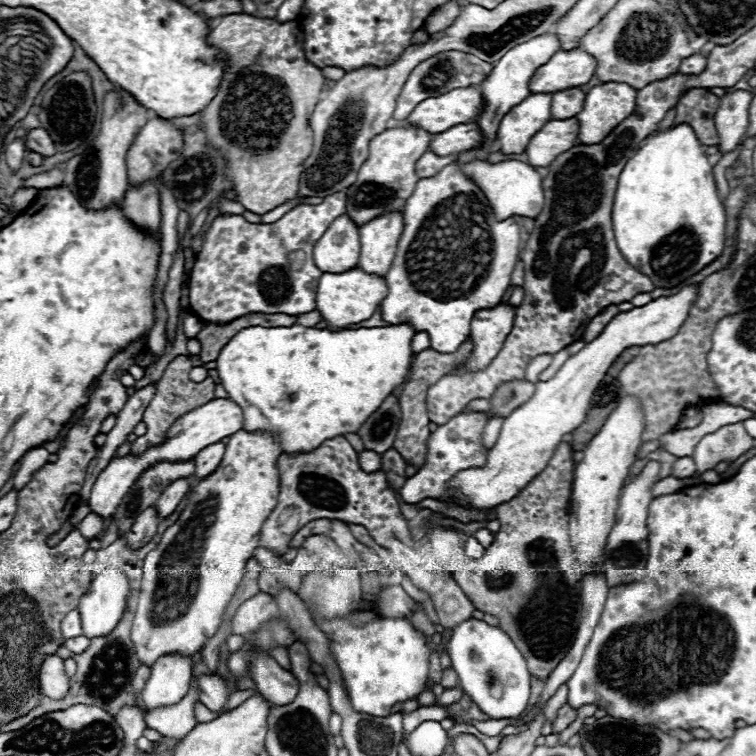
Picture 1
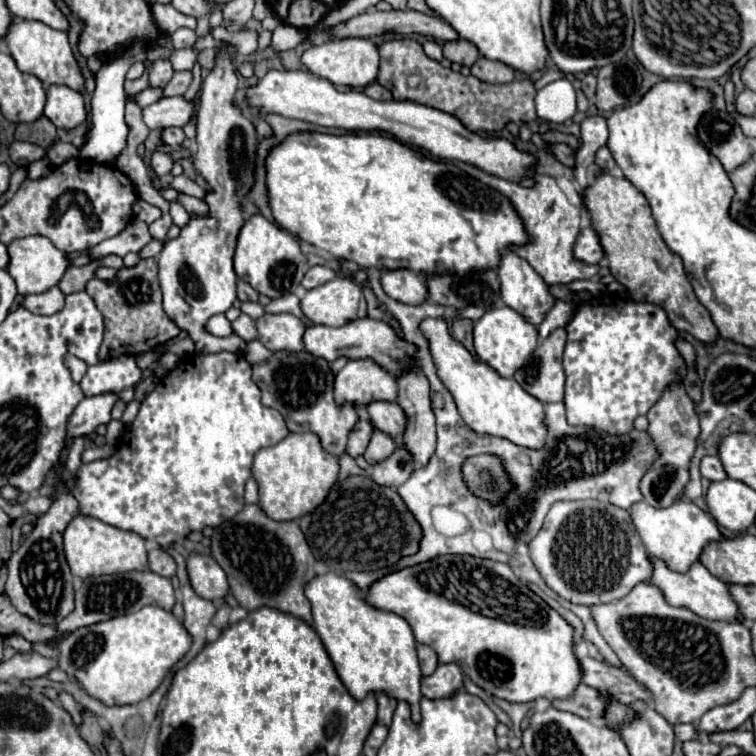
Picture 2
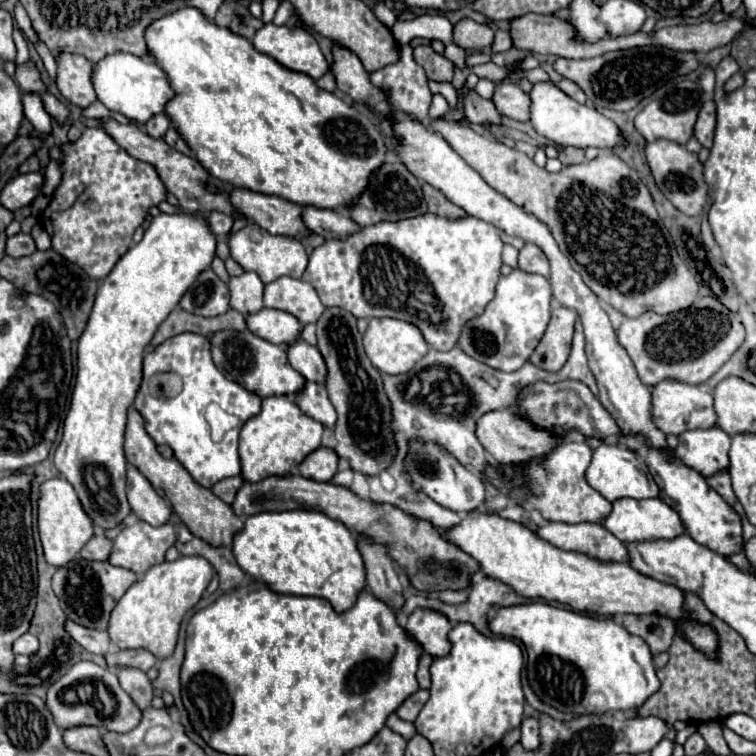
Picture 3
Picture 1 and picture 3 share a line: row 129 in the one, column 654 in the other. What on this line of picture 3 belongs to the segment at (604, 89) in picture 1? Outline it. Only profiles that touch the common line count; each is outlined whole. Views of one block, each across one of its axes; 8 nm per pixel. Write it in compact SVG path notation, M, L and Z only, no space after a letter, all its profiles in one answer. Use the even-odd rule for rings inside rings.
M478 510L472 512L470 518L462 520L460 526L444 530L444 538L456 542L456 546L460 546L462 550L468 550L468 554L472 554L480 562L484 574L512 586L518 594L524 594L528 598L540 596L546 600L558 600L572 606L574 610L590 612L596 616L660 614L670 618L682 632L682 638L688 640L698 652L702 652L710 660L718 658L718 632L712 624L702 624L696 622L696 618L688 618L688 612L684 610L684 592L676 586L668 586L640 574L630 564L600 562L580 552L560 550L550 542L544 542L522 524Z

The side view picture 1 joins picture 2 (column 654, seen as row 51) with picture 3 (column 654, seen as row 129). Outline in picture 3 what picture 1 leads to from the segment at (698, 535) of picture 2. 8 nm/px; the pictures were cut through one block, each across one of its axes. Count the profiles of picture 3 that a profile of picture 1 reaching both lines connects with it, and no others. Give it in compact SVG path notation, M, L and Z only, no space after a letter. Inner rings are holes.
M602 444L600 448L596 448L592 462L588 466L586 478L588 478L588 484L610 502L616 502L622 498L646 500L646 498L656 498L660 494L660 488L656 486L652 474L648 474L648 466L644 466L644 462L638 460L638 456L626 446Z

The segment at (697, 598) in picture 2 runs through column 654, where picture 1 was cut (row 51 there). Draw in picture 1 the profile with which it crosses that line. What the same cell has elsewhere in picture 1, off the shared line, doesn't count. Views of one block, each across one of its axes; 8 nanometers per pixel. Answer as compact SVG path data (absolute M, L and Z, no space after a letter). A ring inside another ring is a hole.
M580 48L560 50L534 72L530 80L530 92L552 94L554 90L566 90L566 86L588 84L594 76L596 64L598 62Z

